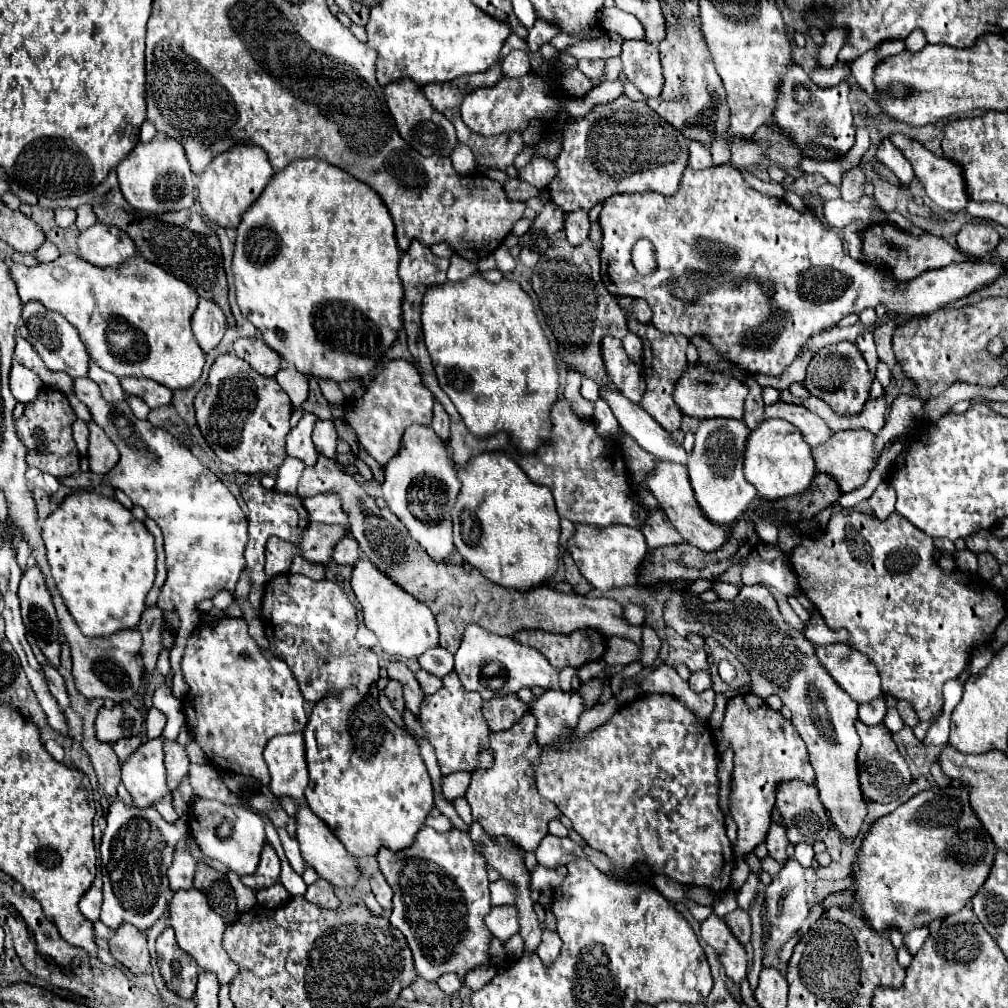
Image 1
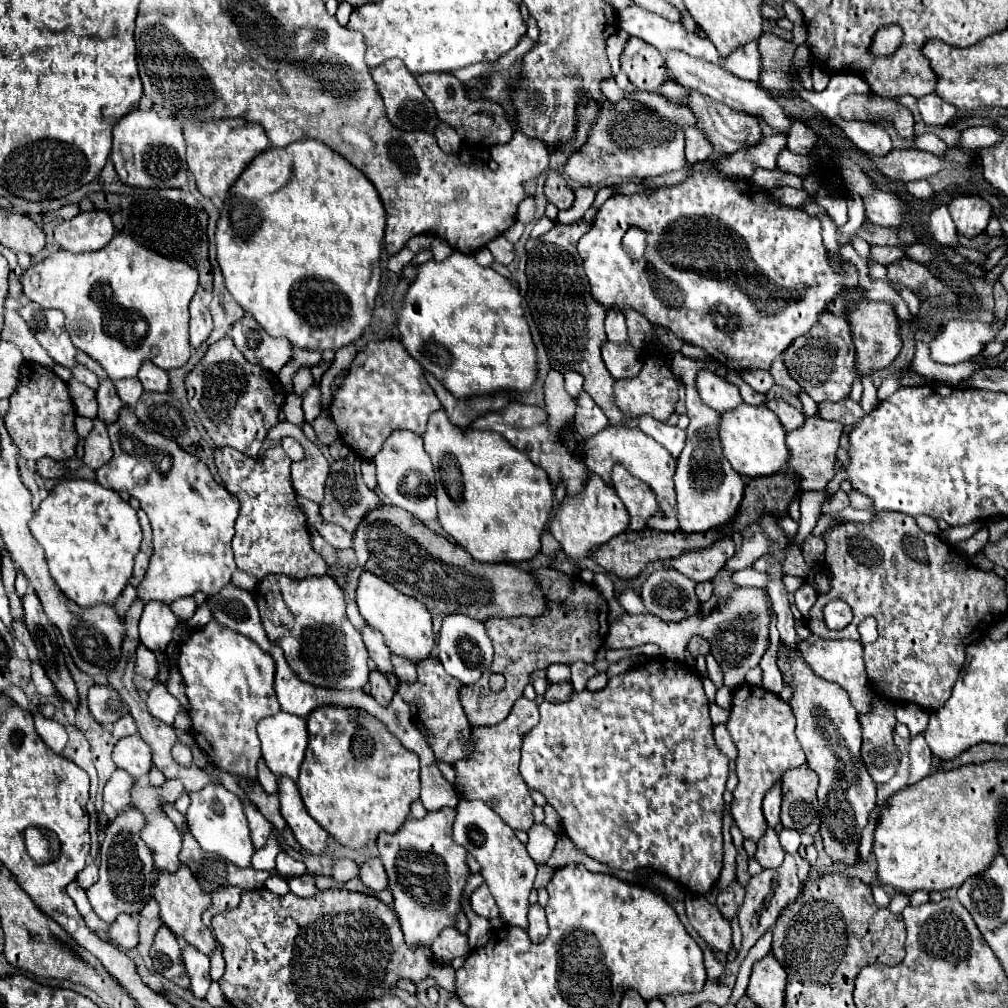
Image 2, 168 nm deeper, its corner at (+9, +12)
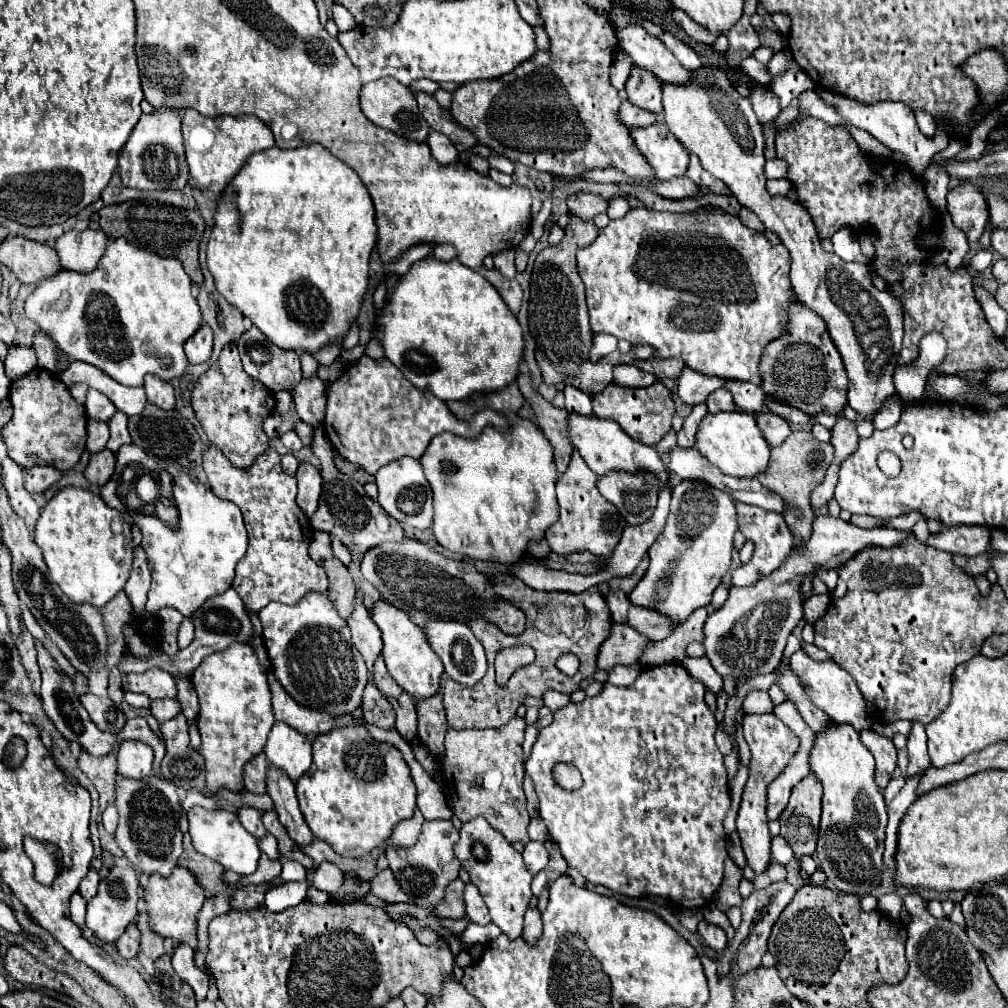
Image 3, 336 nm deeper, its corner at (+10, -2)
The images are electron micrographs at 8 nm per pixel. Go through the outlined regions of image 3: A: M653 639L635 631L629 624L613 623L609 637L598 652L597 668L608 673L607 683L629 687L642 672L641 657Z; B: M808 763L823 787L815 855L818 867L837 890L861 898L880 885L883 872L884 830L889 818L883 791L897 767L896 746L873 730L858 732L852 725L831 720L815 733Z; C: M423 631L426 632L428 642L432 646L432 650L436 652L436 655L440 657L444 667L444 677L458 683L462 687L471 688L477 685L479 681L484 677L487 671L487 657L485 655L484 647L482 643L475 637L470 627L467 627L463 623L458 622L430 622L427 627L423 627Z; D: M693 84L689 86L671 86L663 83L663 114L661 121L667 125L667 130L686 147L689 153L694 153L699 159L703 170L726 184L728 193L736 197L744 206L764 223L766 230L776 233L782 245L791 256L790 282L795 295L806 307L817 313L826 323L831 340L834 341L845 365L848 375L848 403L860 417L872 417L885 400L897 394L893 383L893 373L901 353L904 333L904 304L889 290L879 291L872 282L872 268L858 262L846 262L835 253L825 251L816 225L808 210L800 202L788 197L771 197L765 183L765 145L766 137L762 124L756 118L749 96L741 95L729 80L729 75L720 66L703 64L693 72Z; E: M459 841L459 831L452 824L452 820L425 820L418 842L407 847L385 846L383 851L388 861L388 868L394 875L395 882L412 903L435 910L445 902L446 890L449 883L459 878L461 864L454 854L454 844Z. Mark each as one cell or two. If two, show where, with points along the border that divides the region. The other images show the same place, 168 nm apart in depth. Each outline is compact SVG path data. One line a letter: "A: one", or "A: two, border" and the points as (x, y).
A: two, border (638, 662), (616, 665), (607, 672)
B: two, border (859, 732), (861, 742), (874, 759), (873, 781), (882, 791)
C: one
D: one
E: one

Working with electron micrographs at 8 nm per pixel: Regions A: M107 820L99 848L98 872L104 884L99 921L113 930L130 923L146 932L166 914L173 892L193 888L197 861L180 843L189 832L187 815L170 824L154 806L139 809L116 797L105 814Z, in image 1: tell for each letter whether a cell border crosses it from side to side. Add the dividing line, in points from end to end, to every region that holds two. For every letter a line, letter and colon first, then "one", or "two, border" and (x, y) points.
A: two, border (179, 842), (175, 847), (173, 861), (166, 870), (168, 886), (172, 892)

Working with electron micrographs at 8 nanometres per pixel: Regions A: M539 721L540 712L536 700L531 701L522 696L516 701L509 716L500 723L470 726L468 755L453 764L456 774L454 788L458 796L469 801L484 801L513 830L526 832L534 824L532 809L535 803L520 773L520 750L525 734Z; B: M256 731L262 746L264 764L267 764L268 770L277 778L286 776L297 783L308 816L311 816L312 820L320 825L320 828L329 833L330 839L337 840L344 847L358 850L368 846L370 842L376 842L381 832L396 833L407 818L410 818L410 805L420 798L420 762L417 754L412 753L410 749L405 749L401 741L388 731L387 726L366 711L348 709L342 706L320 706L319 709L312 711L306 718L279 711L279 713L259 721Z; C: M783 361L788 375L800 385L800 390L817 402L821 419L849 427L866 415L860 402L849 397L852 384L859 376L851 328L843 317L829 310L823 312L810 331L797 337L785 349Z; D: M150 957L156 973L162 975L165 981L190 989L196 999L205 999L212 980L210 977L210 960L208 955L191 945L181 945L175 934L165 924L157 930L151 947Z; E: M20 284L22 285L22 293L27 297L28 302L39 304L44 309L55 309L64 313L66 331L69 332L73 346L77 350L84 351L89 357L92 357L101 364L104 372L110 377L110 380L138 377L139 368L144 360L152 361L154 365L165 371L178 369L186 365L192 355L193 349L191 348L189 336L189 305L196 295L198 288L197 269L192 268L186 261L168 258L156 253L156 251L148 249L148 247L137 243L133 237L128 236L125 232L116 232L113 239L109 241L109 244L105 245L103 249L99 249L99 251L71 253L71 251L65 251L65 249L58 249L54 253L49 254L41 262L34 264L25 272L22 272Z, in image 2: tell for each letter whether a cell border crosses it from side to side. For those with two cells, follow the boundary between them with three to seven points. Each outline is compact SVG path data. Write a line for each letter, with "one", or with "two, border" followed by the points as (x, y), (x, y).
A: one
B: two, border (306, 718), (308, 740), (296, 782)
C: two, border (848, 396), (840, 400), (832, 401), (825, 399), (817, 403)
D: two, border (182, 945), (181, 957), (190, 988)
E: one

